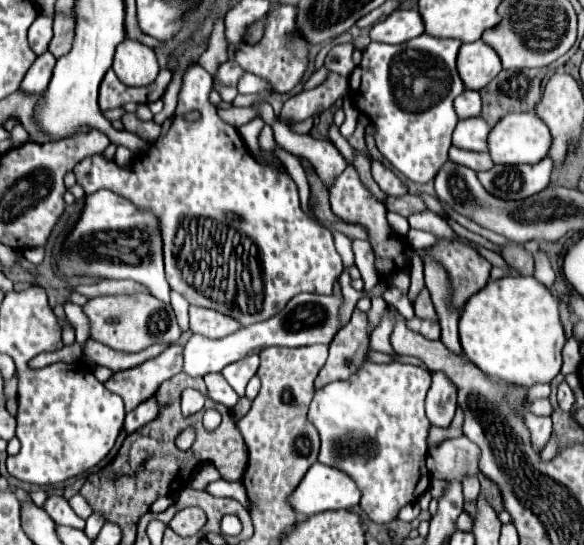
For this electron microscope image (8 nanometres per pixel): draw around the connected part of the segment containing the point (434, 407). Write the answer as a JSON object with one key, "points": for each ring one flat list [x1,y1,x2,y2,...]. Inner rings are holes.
{"points":[[432,372,432,386,426,396,426,416,432,426,450,426,456,412,456,386,446,374]]}

